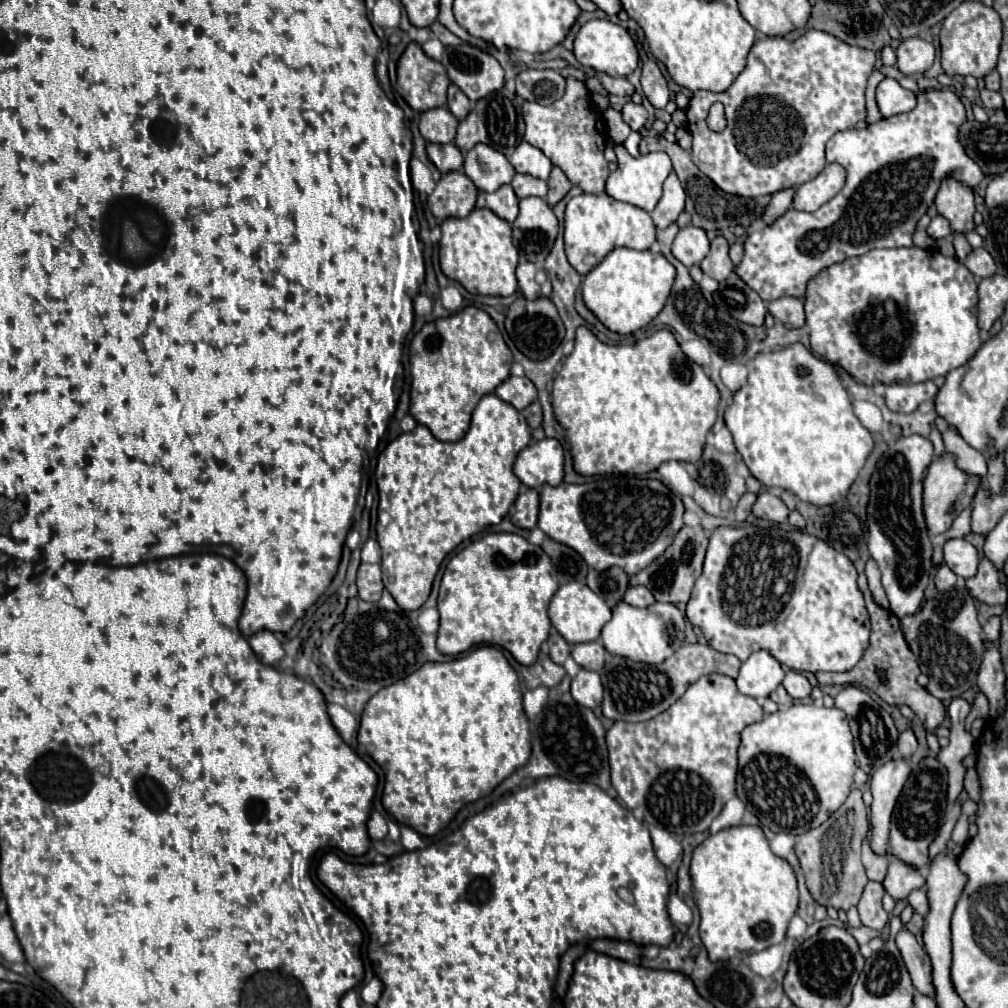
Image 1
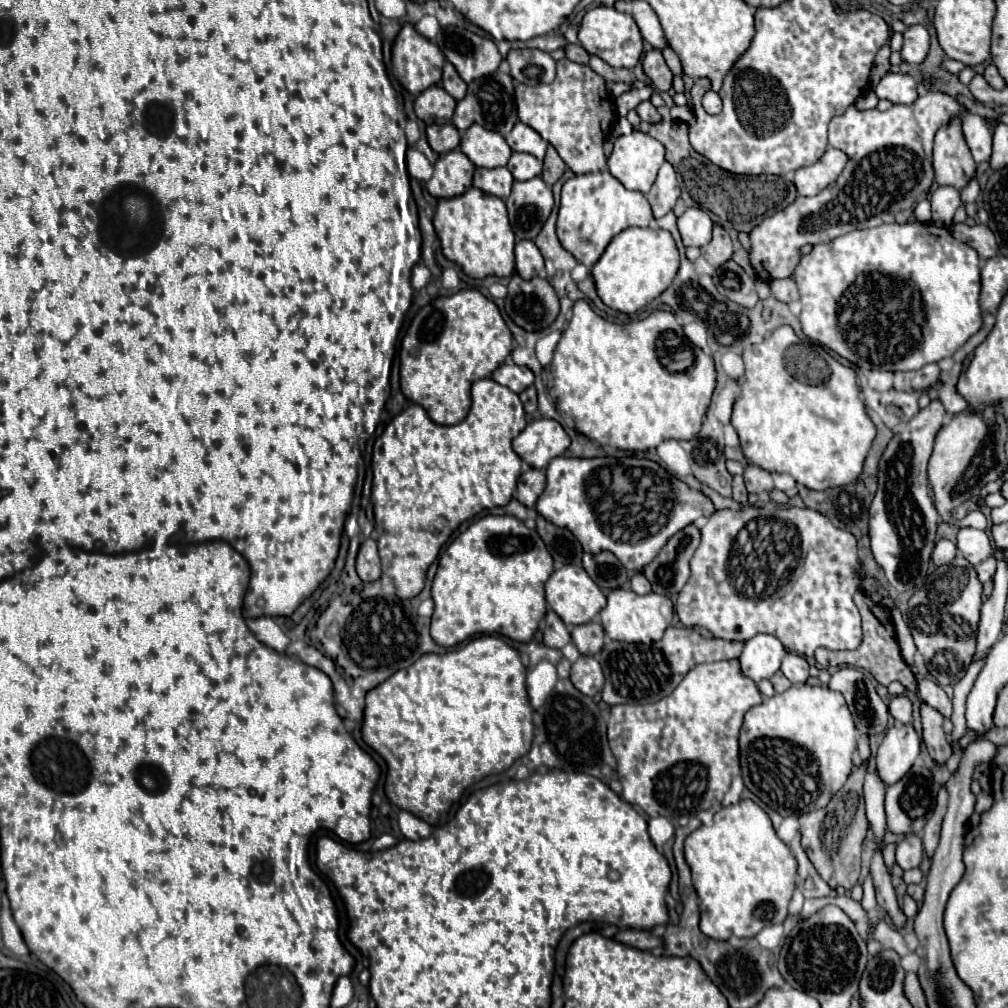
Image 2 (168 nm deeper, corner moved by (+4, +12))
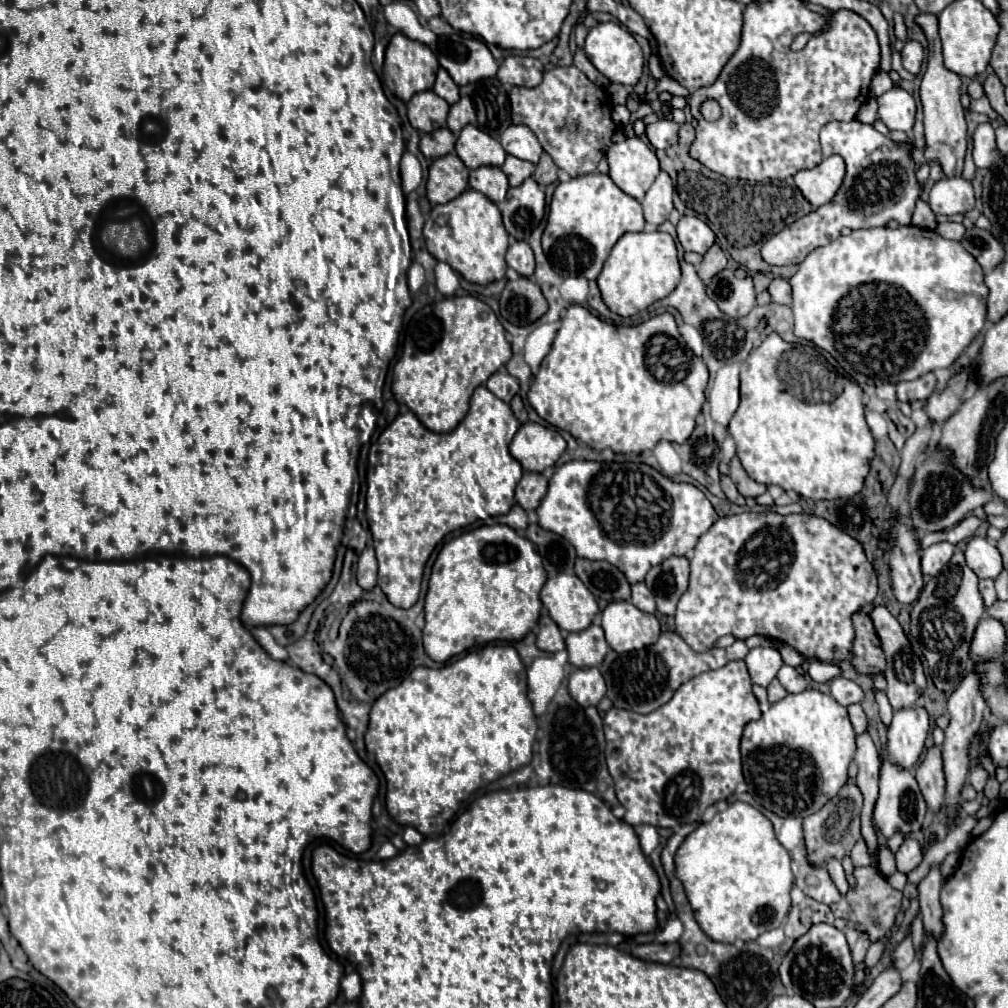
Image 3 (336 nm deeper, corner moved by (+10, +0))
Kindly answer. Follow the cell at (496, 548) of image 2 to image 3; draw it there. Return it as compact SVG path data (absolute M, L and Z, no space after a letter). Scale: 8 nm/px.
M504 524L480 526L452 538L440 550L426 594L424 650L434 662L446 662L488 642L518 642L538 622L540 590L546 570L536 546Z

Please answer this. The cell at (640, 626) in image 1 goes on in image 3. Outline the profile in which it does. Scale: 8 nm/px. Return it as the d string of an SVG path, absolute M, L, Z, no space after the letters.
M610 602L600 618L606 642L614 652L630 652L650 646L660 636L660 622L654 614L638 610L632 602Z

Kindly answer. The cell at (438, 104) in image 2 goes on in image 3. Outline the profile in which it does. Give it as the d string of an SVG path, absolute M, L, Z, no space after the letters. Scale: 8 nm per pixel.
M426 90L422 94L414 94L408 102L408 120L416 130L428 134L446 126L448 110L450 106L442 98L438 98L432 90Z

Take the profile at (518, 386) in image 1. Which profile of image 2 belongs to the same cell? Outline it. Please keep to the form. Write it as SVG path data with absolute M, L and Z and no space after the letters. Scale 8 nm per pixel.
M502 364L492 372L492 380L496 380L498 384L502 384L514 392L522 392L524 388L528 388L534 382L534 374L526 366Z

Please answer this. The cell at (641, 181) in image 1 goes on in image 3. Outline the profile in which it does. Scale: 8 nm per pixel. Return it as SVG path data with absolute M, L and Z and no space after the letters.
M640 138L616 142L606 152L612 182L628 196L642 200L660 172L660 162L654 150Z

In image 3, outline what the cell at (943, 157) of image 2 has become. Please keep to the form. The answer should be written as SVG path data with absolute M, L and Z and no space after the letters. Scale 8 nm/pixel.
M920 14L916 22L922 26L928 38L928 68L920 86L920 100L924 106L924 128L926 128L926 162L934 162L942 166L944 178L956 178L962 174L964 158L968 150L968 124L966 114L960 104L960 76L946 70L942 64L942 46L938 38L938 20L932 14Z

